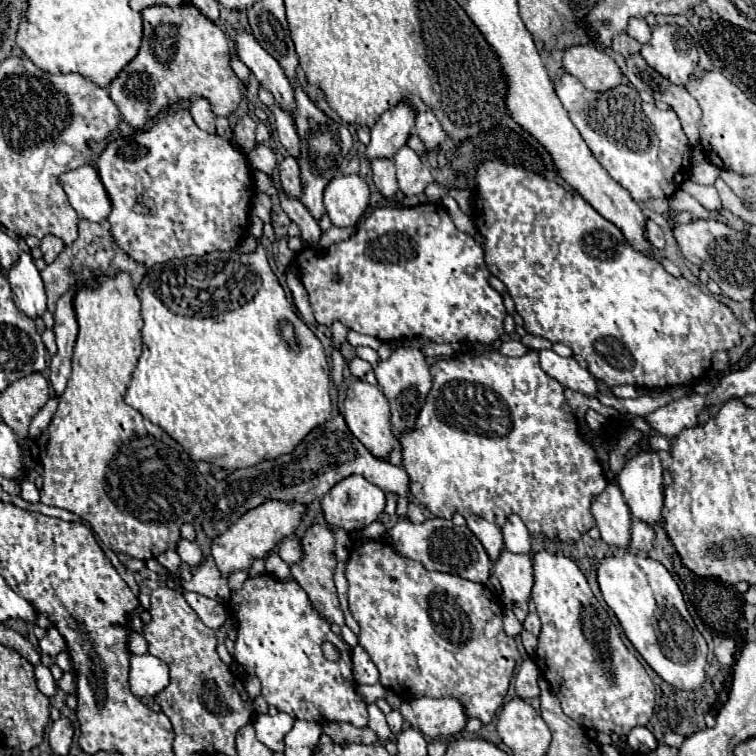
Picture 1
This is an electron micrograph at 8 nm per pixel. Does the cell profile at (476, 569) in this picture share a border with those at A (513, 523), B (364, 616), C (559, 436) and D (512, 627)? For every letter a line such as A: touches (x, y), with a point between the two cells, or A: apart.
A: apart
B: touches (431, 570)
C: touches (443, 518)
D: apart

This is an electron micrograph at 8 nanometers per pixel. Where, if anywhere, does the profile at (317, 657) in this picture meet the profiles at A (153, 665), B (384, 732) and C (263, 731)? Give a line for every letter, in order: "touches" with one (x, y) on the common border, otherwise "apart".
A: apart
B: touches (367, 714)
C: touches (288, 714)

